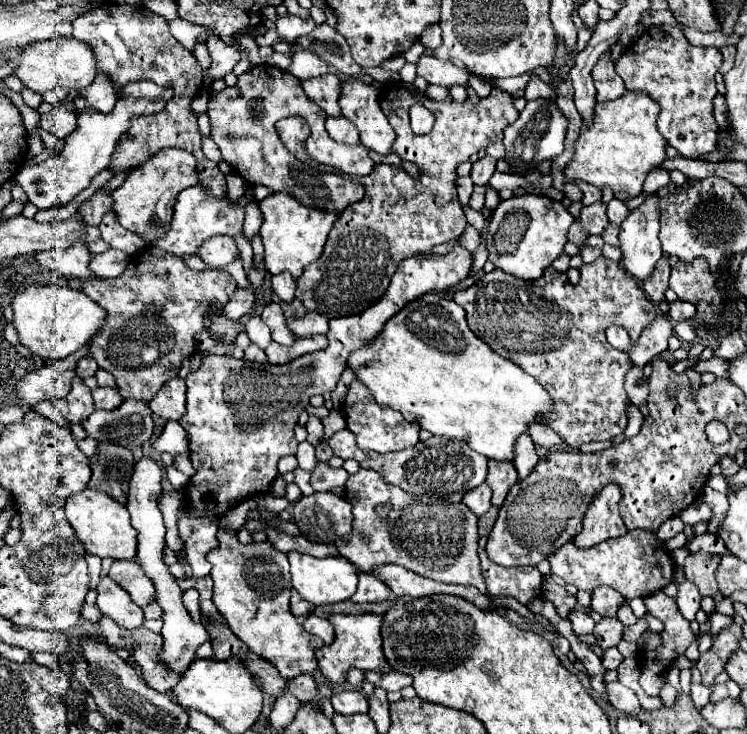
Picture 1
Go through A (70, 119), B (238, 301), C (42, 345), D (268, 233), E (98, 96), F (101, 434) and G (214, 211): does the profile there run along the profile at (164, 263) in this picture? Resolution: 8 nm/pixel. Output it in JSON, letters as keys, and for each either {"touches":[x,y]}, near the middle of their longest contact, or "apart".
{"A":"apart","B":{"touches":[229,295]},"C":{"touches":[94,302]},"D":"apart","E":"apart","F":{"touches":[136,399]},"G":{"touches":[166,251]}}

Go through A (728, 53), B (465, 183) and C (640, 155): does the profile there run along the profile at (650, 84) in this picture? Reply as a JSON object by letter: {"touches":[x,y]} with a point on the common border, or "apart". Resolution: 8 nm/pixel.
{"A":{"touches":[722,59]},"B":"apart","C":{"touches":[658,113]}}

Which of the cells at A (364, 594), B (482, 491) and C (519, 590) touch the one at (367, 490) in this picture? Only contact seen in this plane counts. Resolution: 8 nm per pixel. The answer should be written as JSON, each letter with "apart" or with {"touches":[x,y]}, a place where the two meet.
{"A":{"touches":[366,573]},"B":{"touches":[469,509]},"C":{"touches":[481,570]}}

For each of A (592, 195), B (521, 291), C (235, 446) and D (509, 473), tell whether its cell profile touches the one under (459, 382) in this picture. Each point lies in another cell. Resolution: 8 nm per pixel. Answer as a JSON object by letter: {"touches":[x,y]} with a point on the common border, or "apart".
{"A":"apart","B":{"touches":[500,354]},"C":{"touches":[388,319]},"D":{"touches":[501,460]}}

